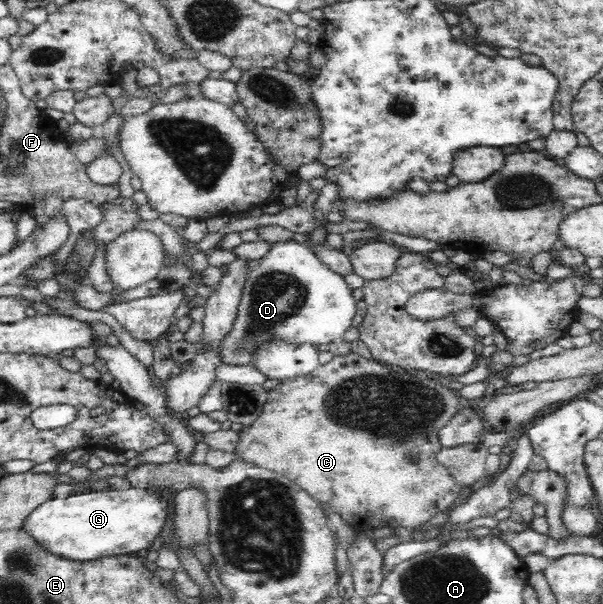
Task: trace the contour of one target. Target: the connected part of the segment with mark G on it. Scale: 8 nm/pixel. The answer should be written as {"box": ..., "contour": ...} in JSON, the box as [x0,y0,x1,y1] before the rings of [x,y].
{"box":[22,487,169,562],"contour":[[[131,487],[124,490],[110,488],[100,492],[83,489],[63,499],[52,497],[27,515],[22,529],[51,554],[75,562],[87,562],[106,556],[136,554],[137,551],[150,548],[150,543],[162,531],[166,518],[169,517],[167,502],[155,490]]]}

